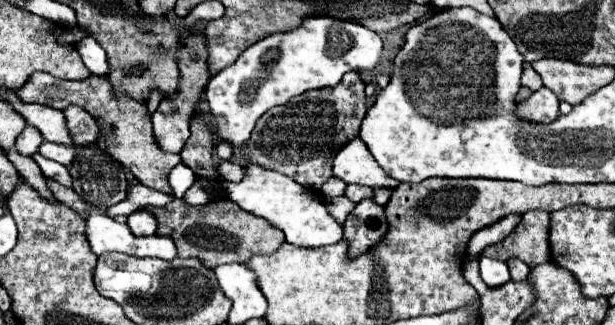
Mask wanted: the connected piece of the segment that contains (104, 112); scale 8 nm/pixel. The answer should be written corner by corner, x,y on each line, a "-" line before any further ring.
34,73
30,79
32,81
16,91
24,103
42,103
60,111
64,111
68,105
78,105
86,109
106,129
108,153
116,157
118,163
128,167
142,185
172,195
172,187
168,185
168,173
182,161
182,157
180,153
164,153
156,145
146,103
136,101
128,95
116,95
106,75
90,75
84,81
66,81
56,79
48,73

